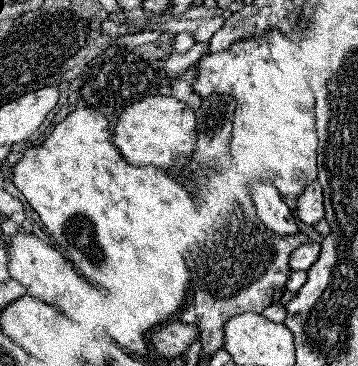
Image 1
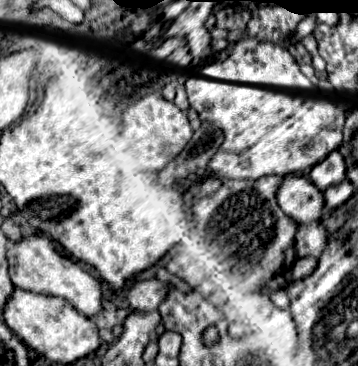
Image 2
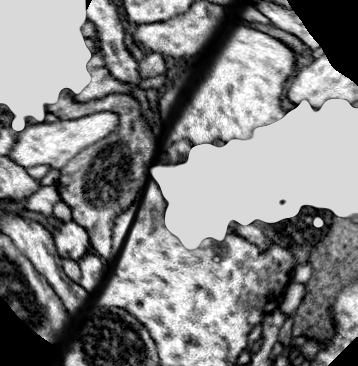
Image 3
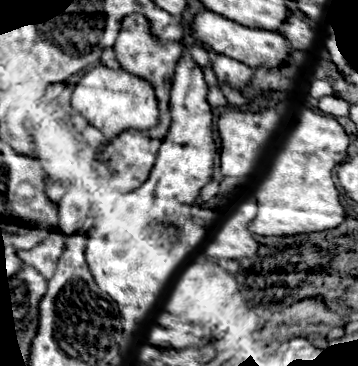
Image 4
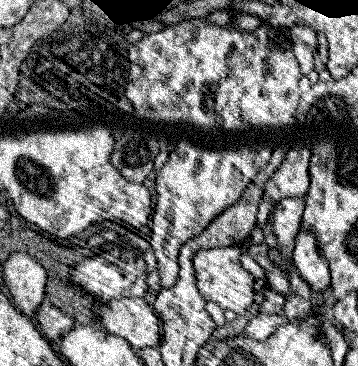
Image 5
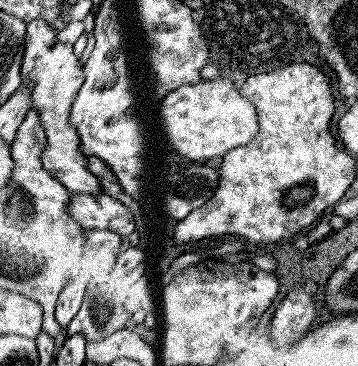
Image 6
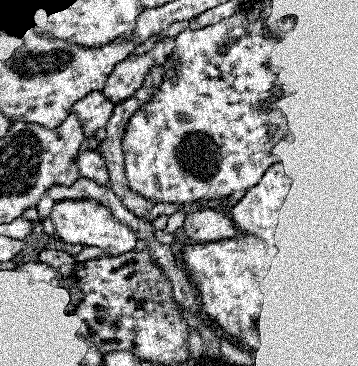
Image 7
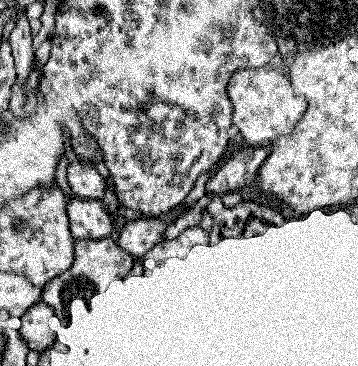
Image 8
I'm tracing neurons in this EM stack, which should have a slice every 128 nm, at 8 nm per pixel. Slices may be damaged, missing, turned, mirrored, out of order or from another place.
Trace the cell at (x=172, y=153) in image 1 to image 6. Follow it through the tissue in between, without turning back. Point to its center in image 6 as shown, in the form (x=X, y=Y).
(x=214, y=120)

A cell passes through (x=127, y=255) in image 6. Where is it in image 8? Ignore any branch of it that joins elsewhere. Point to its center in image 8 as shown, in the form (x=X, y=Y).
(x=139, y=237)

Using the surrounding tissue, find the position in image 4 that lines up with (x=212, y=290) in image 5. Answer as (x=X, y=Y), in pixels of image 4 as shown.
(x=132, y=89)

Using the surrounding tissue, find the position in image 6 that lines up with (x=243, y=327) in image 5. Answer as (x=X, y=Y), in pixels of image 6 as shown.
(x=123, y=338)

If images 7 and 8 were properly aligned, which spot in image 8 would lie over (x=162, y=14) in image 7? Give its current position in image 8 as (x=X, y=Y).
(x=16, y=112)

